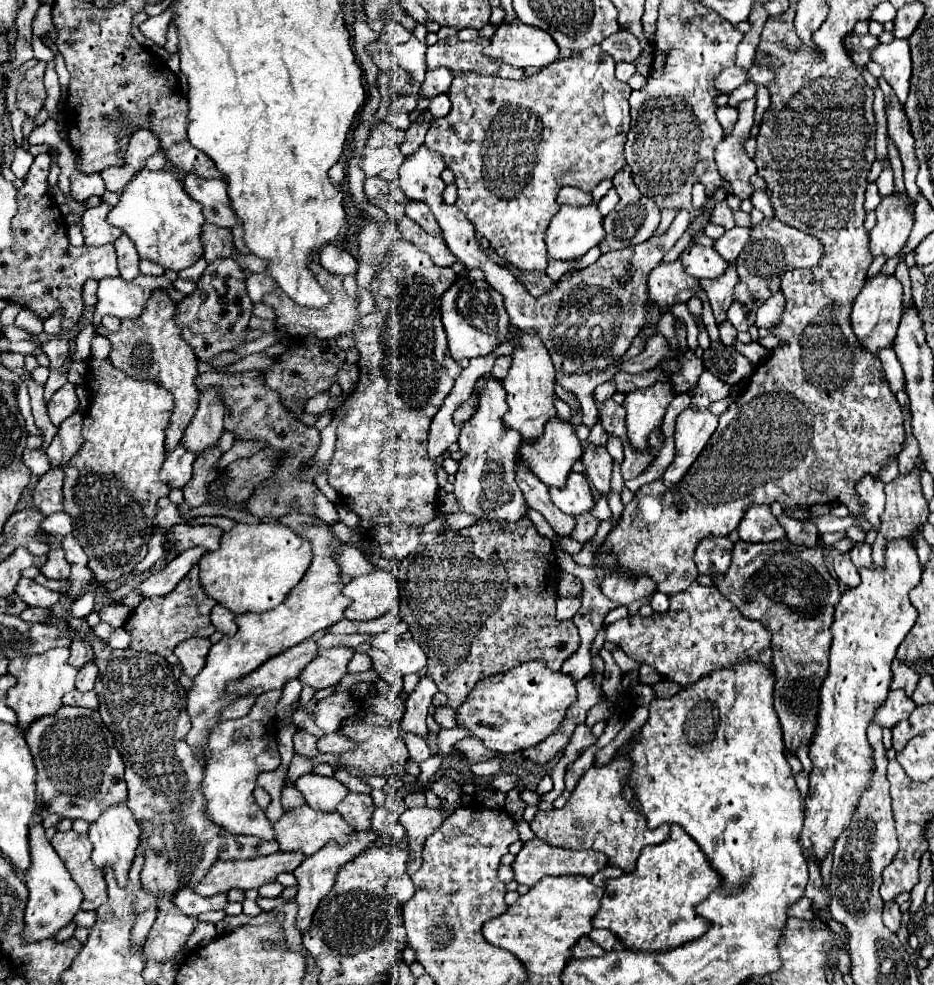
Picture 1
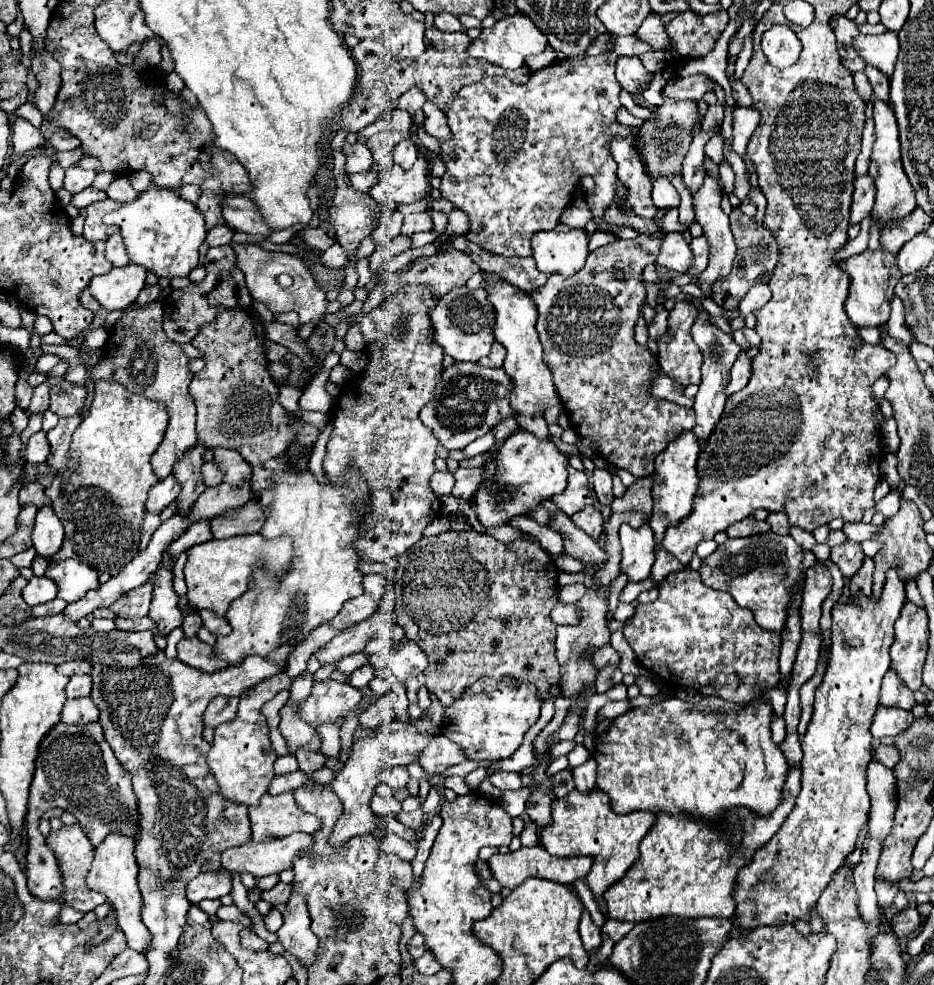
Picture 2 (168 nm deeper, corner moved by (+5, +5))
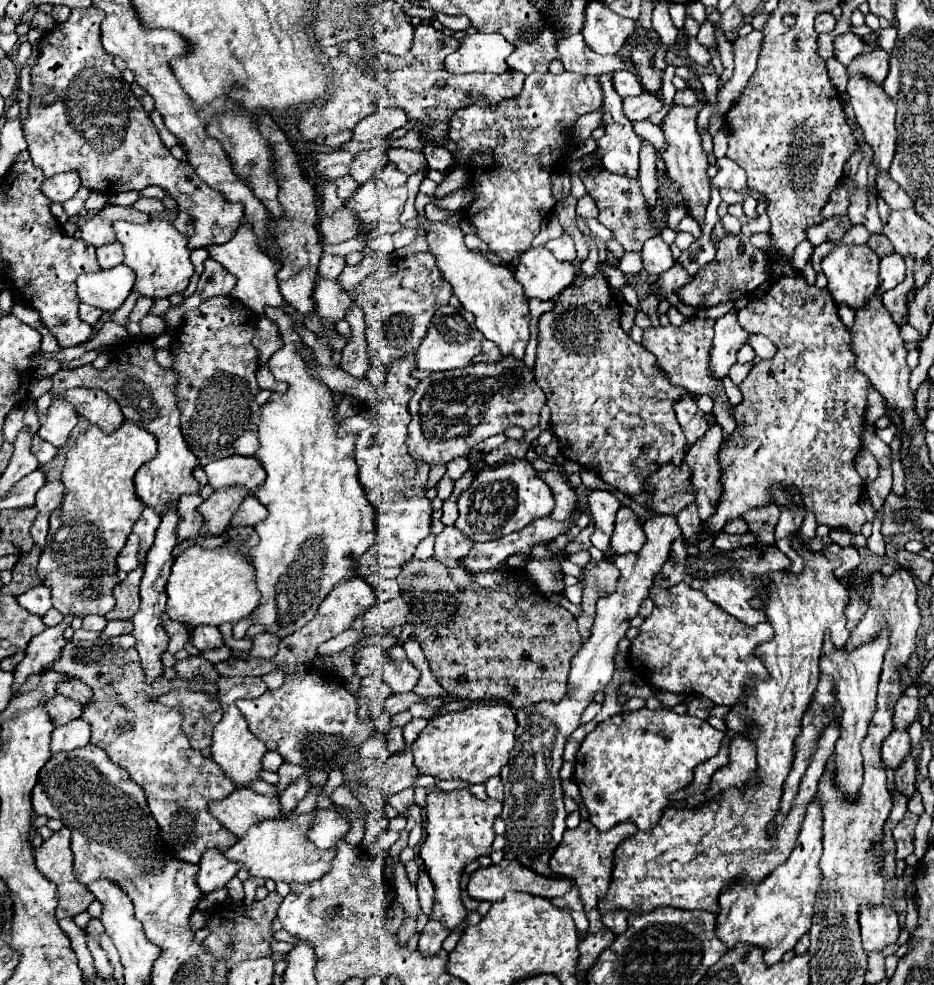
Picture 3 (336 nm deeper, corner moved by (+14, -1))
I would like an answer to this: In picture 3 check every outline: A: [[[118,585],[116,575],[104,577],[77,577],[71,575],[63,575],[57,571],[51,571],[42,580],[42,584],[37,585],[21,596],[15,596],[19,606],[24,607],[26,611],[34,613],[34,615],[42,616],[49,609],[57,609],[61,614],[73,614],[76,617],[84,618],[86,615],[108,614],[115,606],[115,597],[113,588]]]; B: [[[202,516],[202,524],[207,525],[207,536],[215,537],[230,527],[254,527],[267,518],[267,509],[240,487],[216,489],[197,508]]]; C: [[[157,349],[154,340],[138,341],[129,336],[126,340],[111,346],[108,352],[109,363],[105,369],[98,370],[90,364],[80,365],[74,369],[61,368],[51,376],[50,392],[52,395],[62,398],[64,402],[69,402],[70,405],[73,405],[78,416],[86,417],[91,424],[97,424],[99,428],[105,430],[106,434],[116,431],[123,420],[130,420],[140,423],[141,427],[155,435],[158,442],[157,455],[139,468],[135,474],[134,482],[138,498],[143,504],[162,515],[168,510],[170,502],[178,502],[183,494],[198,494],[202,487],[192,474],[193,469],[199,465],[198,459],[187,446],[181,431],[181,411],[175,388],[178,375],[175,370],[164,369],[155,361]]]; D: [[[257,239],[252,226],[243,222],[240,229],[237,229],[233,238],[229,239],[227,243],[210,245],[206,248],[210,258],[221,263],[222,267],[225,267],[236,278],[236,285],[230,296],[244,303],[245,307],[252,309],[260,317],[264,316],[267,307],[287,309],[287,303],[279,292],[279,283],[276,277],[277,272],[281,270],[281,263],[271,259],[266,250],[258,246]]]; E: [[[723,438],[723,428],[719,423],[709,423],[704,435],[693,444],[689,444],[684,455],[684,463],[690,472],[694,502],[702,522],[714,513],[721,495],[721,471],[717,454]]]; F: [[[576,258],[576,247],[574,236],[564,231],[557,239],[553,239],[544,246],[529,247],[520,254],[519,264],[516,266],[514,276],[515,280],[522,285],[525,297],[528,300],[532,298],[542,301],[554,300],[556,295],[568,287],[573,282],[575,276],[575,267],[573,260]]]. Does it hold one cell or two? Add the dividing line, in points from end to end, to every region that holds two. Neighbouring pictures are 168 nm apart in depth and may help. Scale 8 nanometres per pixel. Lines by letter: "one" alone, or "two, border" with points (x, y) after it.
A: two, border (41, 584), (44, 584), (50, 590), (52, 607)
B: two, border (246, 495), (231, 515), (230, 525)
C: two, border (57, 395), (66, 388), (76, 386), (100, 388), (117, 403), (124, 419)
D: one
E: one
F: two, border (544, 246), (558, 259), (572, 262)

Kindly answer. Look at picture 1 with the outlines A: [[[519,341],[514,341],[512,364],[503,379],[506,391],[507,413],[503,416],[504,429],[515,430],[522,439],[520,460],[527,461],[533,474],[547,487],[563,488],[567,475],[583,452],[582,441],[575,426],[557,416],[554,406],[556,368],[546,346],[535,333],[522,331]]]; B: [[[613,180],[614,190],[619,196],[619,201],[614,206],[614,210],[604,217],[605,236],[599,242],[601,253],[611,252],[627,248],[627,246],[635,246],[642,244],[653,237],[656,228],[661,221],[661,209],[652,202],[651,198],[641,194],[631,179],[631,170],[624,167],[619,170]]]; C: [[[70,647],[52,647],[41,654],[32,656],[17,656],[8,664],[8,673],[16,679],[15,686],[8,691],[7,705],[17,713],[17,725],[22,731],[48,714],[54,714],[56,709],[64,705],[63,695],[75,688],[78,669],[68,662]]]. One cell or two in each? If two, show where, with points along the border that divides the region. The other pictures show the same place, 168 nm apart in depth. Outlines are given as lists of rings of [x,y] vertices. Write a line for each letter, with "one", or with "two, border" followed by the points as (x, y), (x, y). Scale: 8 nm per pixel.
A: two, border (556, 413), (546, 421), (542, 435), (536, 441), (521, 446)
B: one
C: one

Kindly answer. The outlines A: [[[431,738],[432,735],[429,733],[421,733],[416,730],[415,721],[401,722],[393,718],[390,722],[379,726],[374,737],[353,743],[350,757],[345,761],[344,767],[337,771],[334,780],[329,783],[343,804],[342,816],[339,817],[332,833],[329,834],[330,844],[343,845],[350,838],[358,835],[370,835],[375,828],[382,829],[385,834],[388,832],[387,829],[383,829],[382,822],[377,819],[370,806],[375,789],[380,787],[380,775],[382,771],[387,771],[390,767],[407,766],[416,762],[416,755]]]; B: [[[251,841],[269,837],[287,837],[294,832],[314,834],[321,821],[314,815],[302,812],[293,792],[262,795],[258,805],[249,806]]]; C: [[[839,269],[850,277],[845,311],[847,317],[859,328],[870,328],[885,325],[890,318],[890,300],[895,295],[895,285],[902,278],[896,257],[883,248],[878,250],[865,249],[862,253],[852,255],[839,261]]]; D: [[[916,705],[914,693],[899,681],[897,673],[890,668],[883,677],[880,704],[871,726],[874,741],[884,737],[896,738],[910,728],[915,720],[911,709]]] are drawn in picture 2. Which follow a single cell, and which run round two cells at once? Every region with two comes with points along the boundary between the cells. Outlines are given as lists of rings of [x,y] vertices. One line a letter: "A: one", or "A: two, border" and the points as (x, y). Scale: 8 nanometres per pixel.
A: one
B: one
C: one
D: two, border (879, 705), (893, 706), (910, 711)

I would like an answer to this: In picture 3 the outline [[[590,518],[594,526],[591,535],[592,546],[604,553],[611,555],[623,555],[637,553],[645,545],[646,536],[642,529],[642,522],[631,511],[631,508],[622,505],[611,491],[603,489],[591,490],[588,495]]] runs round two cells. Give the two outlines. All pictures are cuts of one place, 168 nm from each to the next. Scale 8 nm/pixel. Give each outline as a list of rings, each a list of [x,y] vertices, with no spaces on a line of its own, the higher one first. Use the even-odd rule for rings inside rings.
[[[603,489],[591,490],[588,502],[588,510],[594,526],[594,533],[590,538],[592,546],[607,554],[610,551],[610,540],[621,503],[611,491]]]
[[[621,504],[610,540],[611,555],[637,553],[645,542],[646,536],[642,529],[642,522],[631,508]]]

